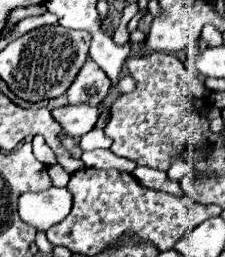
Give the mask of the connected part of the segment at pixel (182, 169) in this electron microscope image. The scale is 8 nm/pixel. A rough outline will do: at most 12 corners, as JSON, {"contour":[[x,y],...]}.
{"contour":[[179,160],[167,171],[169,179],[179,181],[192,171],[190,165]]}

